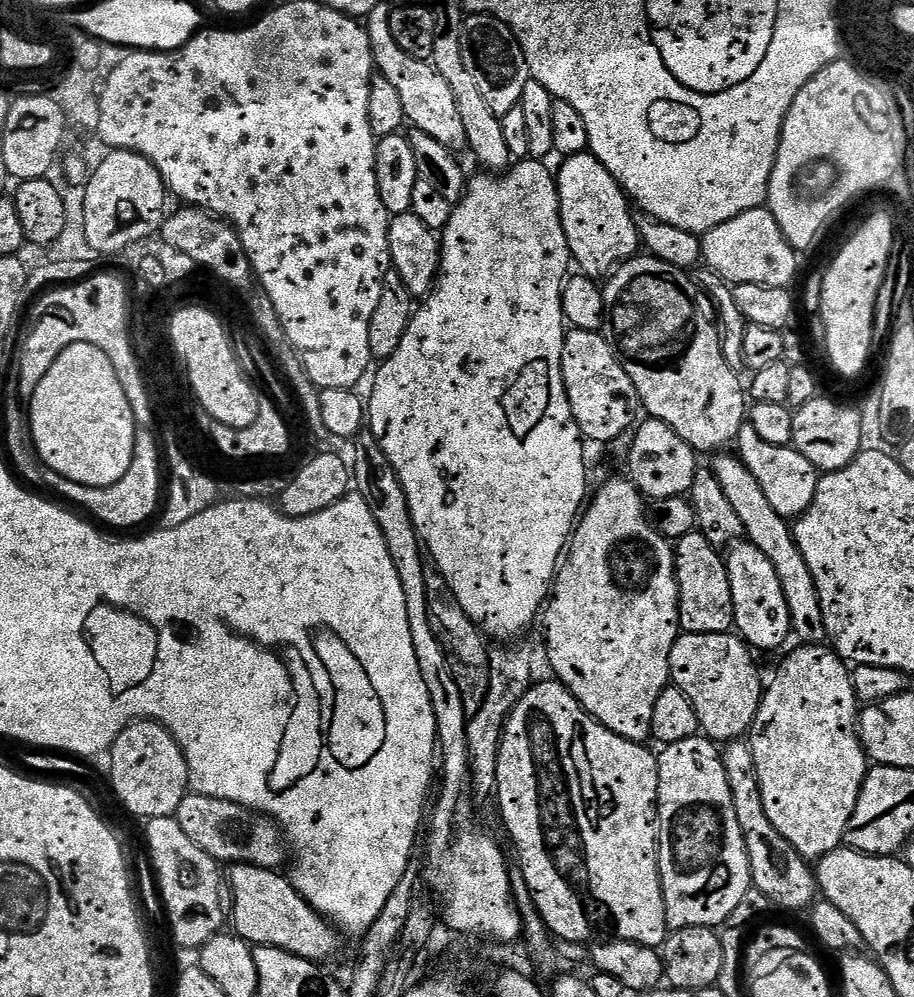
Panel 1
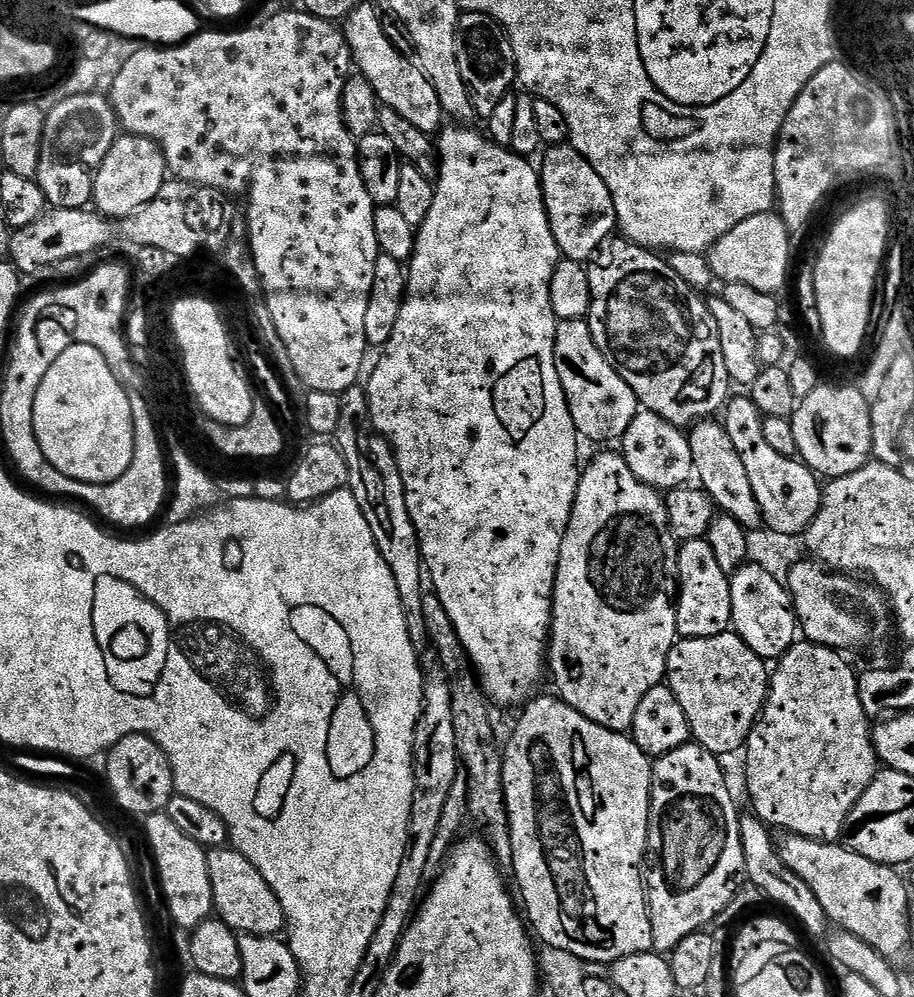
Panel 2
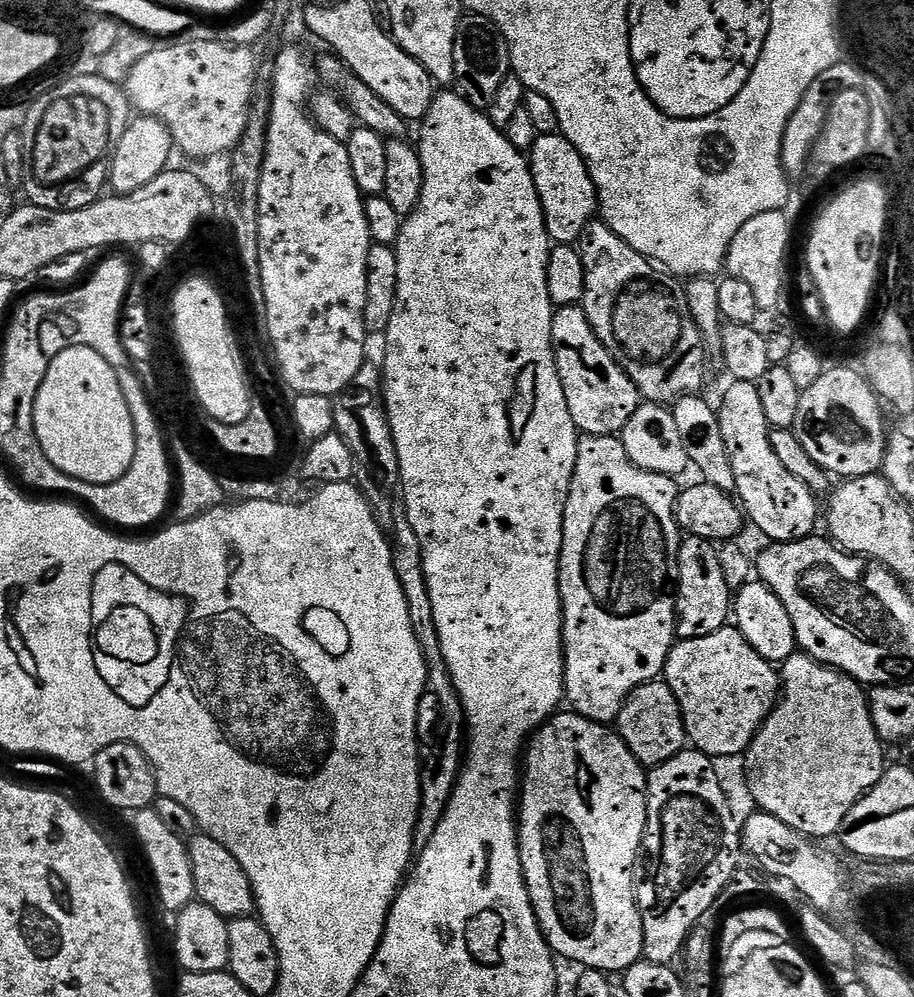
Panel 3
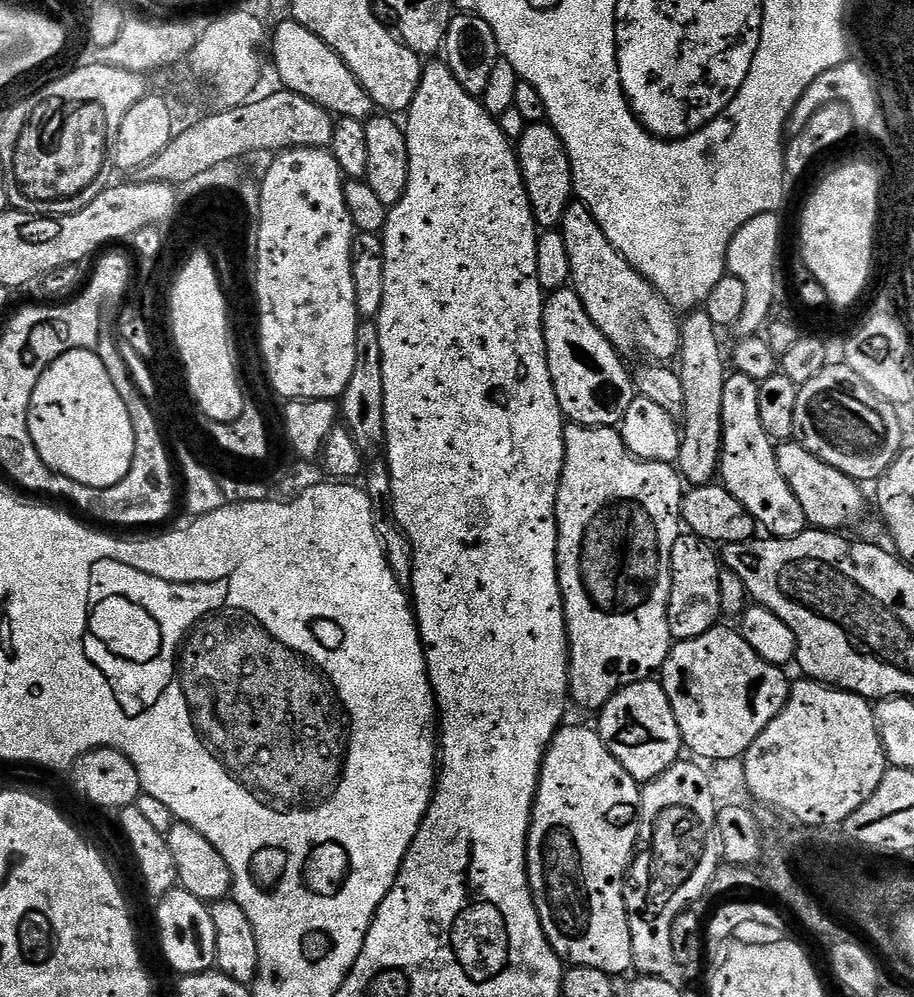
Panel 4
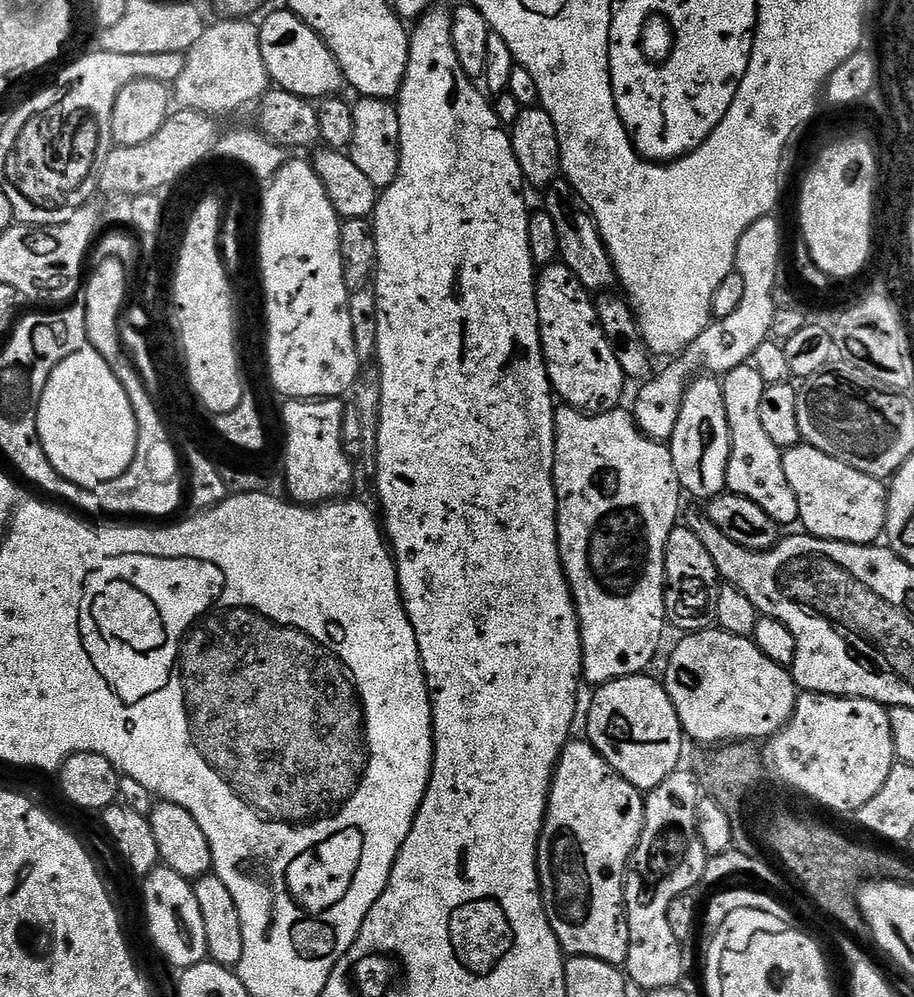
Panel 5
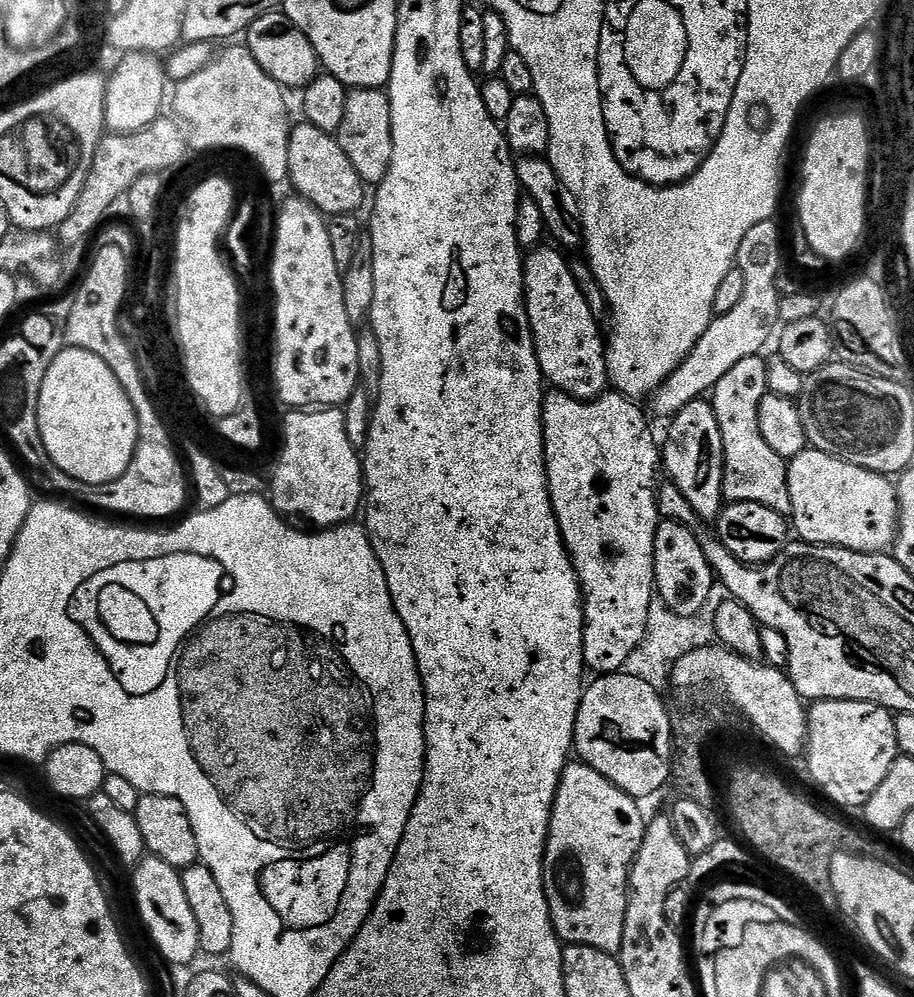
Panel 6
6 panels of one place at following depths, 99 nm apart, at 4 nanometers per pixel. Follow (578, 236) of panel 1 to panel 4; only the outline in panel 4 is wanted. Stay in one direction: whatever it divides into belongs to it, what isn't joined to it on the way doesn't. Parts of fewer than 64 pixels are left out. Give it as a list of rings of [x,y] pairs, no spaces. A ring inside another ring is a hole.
[[[547,122],[528,124],[518,141],[518,159],[537,225],[544,230],[555,229],[574,200],[572,162],[560,135]]]

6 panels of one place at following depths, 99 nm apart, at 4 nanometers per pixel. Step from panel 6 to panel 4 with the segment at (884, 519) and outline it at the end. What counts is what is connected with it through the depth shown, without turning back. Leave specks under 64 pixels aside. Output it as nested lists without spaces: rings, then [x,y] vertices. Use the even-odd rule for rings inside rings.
[[[784,442],[776,449],[778,468],[800,502],[809,525],[820,530],[844,530],[847,524],[856,524],[864,516],[864,492],[859,483],[842,470],[818,459],[800,442]]]

